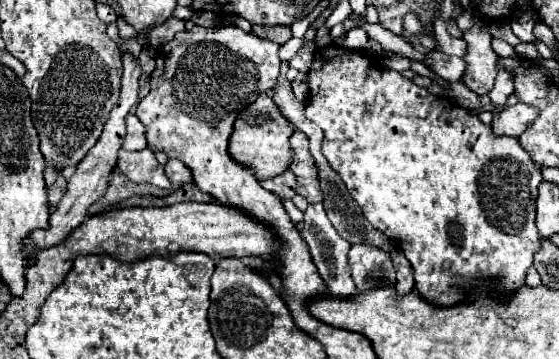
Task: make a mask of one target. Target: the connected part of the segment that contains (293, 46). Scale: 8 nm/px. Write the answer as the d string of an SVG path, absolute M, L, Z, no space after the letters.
M292 37L290 41L286 41L282 47L280 47L280 59L282 61L290 61L302 47L304 47L304 39L296 39L296 37Z

